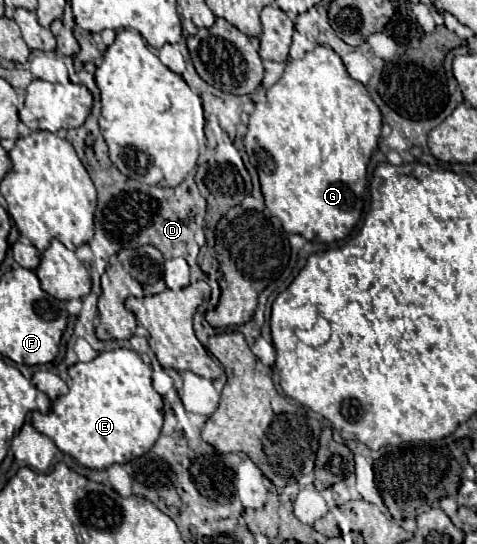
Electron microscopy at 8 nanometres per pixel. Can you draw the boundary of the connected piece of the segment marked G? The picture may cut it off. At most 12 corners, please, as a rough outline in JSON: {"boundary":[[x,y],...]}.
{"boundary":[[330,46],[266,60],[242,142],[288,234],[344,240],[382,114]]}

